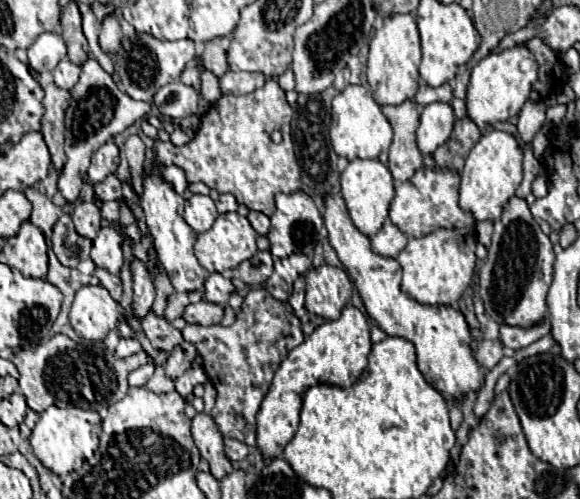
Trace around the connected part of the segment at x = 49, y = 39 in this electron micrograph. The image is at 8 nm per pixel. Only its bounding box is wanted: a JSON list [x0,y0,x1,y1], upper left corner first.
[28,32,66,72]

